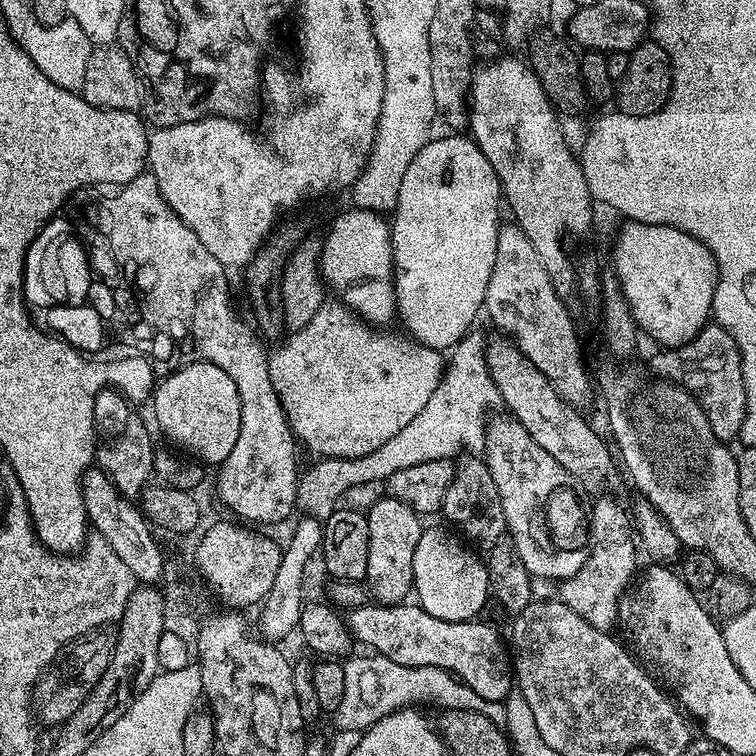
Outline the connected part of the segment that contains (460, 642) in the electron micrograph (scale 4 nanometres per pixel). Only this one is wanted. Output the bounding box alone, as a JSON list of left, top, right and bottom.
[347,602,514,702]

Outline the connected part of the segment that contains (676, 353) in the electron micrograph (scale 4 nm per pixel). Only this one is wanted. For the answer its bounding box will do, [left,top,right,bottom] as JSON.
[651,322,746,437]

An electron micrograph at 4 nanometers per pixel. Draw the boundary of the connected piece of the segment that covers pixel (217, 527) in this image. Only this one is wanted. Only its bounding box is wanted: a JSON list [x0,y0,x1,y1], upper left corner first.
[196,521,283,610]

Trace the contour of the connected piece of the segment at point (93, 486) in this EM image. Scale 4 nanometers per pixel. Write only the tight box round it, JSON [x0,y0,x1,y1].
[81,469,166,586]

